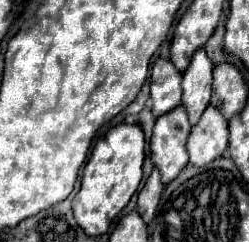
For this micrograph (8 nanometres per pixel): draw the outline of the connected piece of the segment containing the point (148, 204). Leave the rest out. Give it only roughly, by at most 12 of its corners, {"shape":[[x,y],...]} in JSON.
{"shape":[[153,168],[137,198],[137,210],[145,222],[151,222],[163,182]]}

